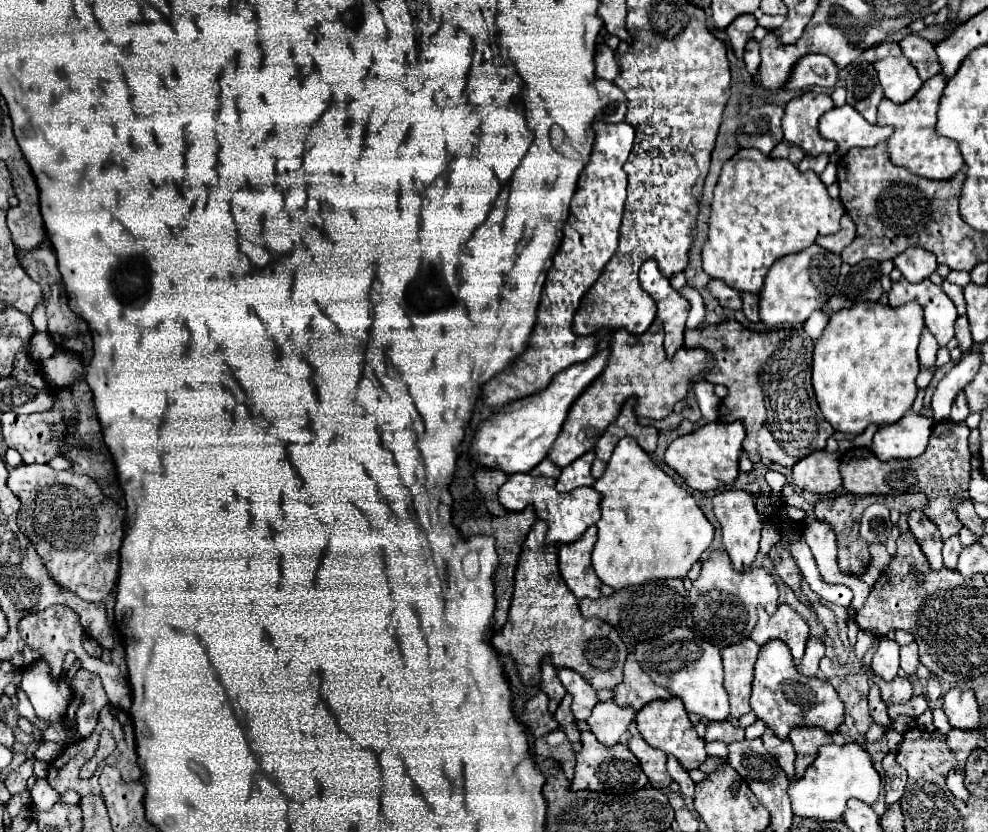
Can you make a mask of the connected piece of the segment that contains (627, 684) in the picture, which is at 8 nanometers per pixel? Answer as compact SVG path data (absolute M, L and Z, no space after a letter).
M628 654L624 664L624 680L612 692L614 692L612 700L618 706L632 706L634 712L638 712L652 700L668 700L672 696L668 694L666 688L650 680L650 676L638 666L634 654Z

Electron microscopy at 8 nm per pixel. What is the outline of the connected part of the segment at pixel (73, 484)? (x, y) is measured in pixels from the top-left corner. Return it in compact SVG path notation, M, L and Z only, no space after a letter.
M22 464L10 470L8 486L20 498L20 530L32 540L52 578L80 598L100 602L114 590L120 572L126 510L106 498L94 478L60 472L48 464Z

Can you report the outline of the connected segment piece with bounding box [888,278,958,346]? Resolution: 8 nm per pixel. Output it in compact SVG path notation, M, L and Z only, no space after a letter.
M904 278L892 284L888 292L890 304L902 306L906 302L916 300L924 310L924 320L930 332L936 336L940 346L946 346L954 336L954 322L956 322L956 308L952 300L944 294L942 288L934 286L930 280L922 280L918 284L910 284Z

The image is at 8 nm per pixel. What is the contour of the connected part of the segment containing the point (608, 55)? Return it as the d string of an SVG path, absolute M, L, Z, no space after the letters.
M604 42L596 46L594 62L596 62L596 76L610 80L610 82L618 76L618 64L614 60L614 52Z

